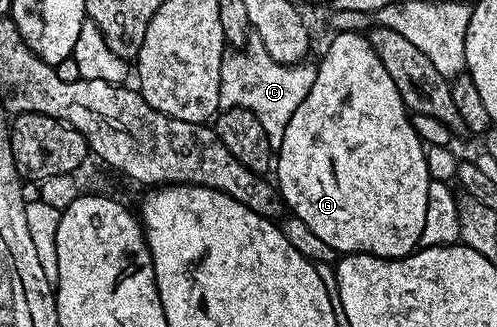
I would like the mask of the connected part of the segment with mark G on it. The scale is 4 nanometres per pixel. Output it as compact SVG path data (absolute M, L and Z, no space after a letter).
M337 31L334 39L330 41L321 63L316 64L317 76L307 93L307 97L291 113L291 121L287 121L287 133L283 133L283 145L275 151L275 171L277 179L275 186L281 192L281 202L291 212L291 215L303 221L315 236L324 244L329 245L336 253L341 255L374 255L380 259L403 259L412 255L421 242L423 221L427 221L427 189L430 185L428 173L427 147L412 127L411 112L405 106L403 97L399 97L399 89L395 89L395 81L391 81L391 73L383 69L383 61L369 44L368 38L360 31Z

